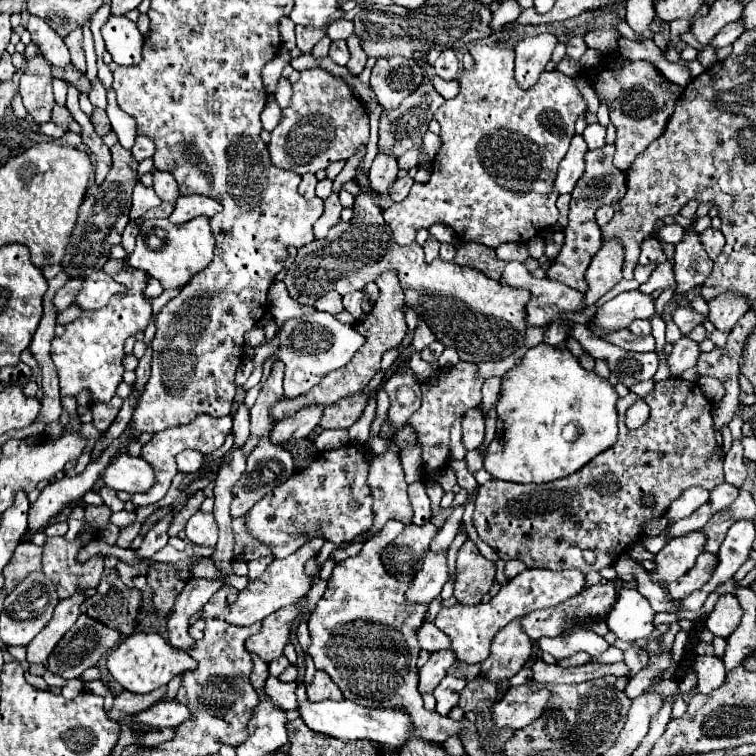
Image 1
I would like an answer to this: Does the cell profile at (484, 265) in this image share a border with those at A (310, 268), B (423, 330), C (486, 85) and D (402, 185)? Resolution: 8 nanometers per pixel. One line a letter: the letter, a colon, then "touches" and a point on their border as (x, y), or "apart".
A: touches (477, 270)
B: apart
C: touches (478, 243)
D: apart

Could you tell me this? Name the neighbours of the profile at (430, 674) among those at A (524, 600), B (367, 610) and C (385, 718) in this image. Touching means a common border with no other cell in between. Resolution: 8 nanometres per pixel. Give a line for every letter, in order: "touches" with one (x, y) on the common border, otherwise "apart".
A: touches (454, 653)
B: touches (418, 683)
C: apart

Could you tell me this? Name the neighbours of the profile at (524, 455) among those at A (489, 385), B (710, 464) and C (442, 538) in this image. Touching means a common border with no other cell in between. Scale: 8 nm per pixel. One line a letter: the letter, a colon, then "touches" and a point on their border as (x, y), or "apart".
A: touches (499, 392)
B: touches (580, 468)
C: apart

